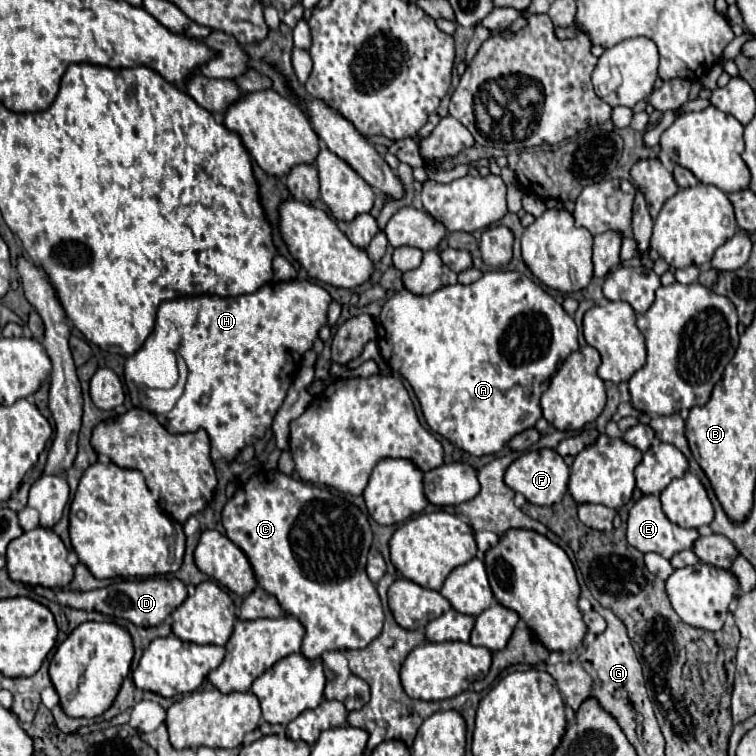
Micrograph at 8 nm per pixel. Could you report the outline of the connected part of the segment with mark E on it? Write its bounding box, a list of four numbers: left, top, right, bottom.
[626,495,698,559]

